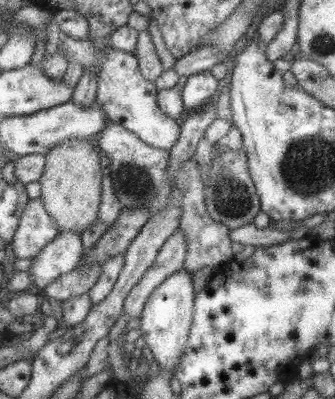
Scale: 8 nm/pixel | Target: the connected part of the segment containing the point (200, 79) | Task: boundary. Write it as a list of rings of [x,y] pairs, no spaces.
[[[209,70],[192,74],[182,87],[181,103],[186,111],[190,111],[215,98],[219,89],[220,83],[212,77]]]

